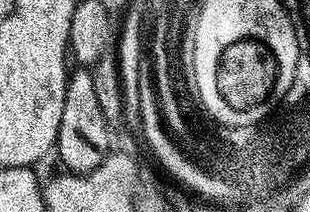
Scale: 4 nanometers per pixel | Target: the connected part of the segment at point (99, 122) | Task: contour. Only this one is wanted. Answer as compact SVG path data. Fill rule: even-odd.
M73 69L68 75L66 100L62 104L62 124L58 128L54 147L55 153L60 153L60 162L64 165L61 167L73 174L89 174L98 168L98 164L102 164L102 160L110 153L108 130L110 123L103 118L101 105L98 104L91 69Z

